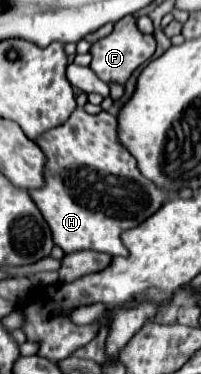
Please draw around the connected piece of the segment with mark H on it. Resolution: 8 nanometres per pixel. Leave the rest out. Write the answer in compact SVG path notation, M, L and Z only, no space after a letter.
M77 108L67 122L35 138L47 162L43 168L45 184L27 190L51 228L53 242L65 254L77 250L95 250L109 256L127 256L121 232L139 226L157 208L167 194L137 170L135 158L117 140L117 118L99 112L95 116Z

